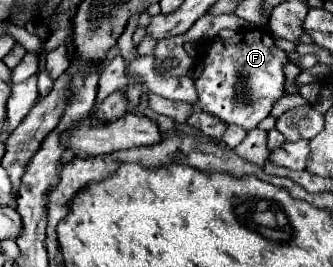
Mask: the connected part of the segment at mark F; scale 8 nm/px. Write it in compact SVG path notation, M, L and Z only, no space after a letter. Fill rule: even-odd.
M246 27L236 31L234 37L212 37L204 45L202 73L194 81L198 103L196 107L216 115L228 125L254 129L264 117L270 115L274 103L284 95L284 63L288 55L274 45L274 37L260 27Z

